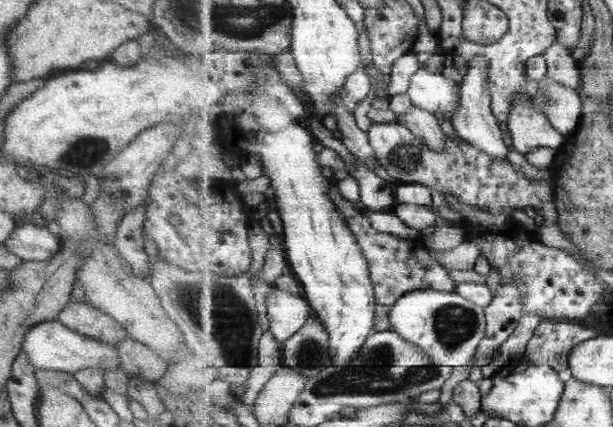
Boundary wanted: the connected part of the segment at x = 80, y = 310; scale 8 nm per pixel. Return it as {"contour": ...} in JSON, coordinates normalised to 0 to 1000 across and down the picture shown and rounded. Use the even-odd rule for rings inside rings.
{"contour":[[[142,710],[108,712],[93,742],[124,780],[189,810],[209,789],[199,759],[165,724]]]}

